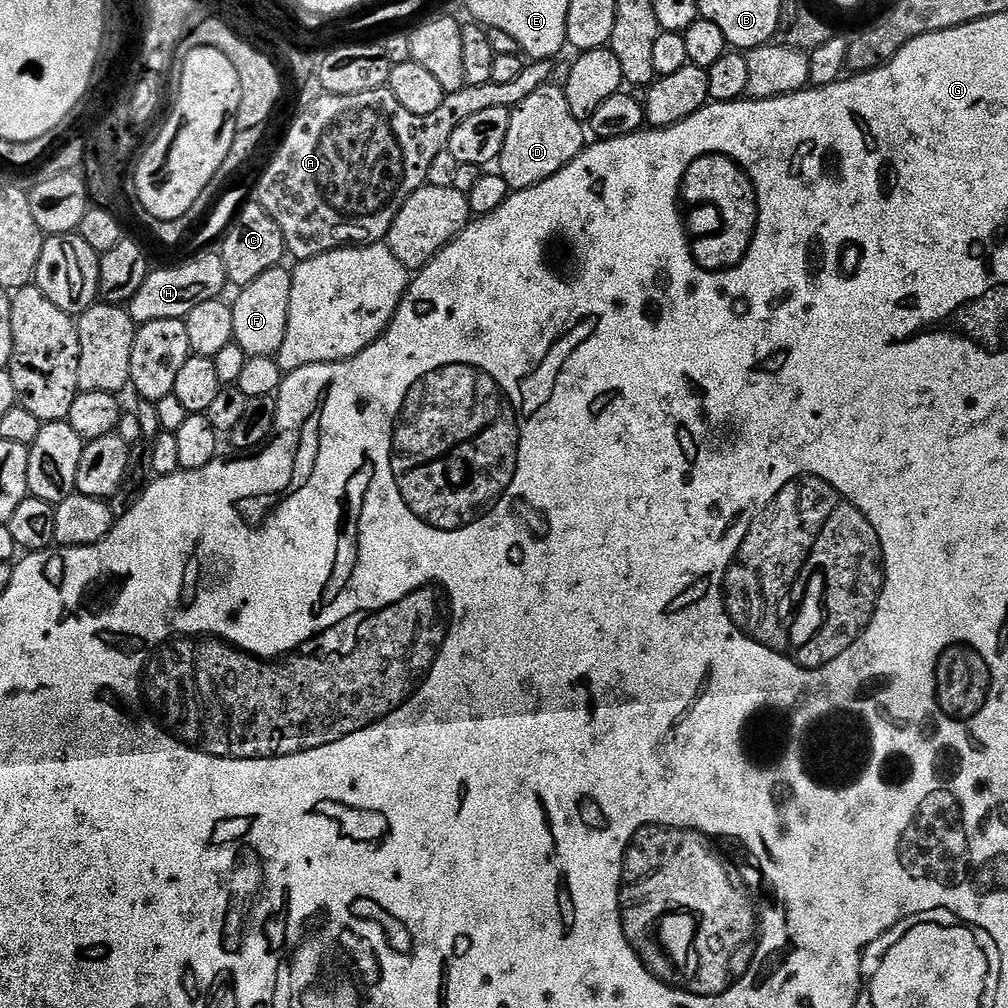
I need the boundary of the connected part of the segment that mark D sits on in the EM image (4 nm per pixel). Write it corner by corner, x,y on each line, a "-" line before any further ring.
553,82
543,84
530,98
522,98
517,108
511,109
510,130
506,130
506,146
498,161
498,175
506,181
509,189
519,190
546,182
558,170
562,170
578,154
584,151
586,128
570,110
566,94

